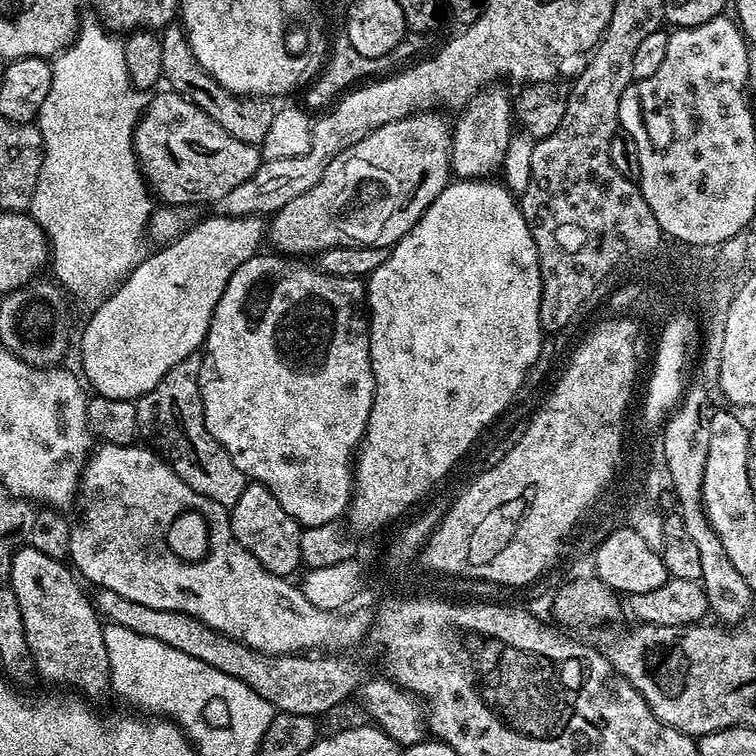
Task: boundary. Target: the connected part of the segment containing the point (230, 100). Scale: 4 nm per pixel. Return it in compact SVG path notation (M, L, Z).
M173 22L159 33L162 42L162 80L171 91L177 92L194 106L198 106L211 120L218 122L226 134L238 138L238 142L246 142L257 146L263 145L266 133L270 131L270 122L274 122L277 105L268 98L236 96L226 90L206 71L194 58L188 45L188 35L179 23Z

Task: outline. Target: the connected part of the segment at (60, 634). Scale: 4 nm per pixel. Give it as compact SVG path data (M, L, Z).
M21 546L12 556L10 587L22 610L26 642L32 651L35 671L56 684L73 684L88 697L96 696L99 692L107 693L110 677L104 624L89 593L87 596L79 583L81 581L65 561L46 558L42 550Z

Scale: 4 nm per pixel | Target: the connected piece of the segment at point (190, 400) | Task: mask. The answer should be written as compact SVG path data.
M199 355L187 356L160 379L158 386L135 401L139 435L145 436L147 447L155 450L168 465L190 486L197 497L213 500L224 510L231 510L242 498L246 477L226 454L226 450L206 430L202 402L202 375Z

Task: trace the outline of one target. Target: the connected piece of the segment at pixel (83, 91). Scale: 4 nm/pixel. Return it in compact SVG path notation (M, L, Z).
M91 19L81 23L76 39L52 64L50 94L46 94L38 117L44 157L30 215L48 237L50 268L56 271L55 279L78 299L99 302L108 299L144 259L148 219L152 217L154 203L132 149L132 135L146 107L145 93L133 86L126 74L123 43L109 34L99 19Z

